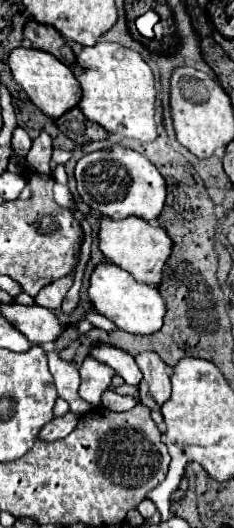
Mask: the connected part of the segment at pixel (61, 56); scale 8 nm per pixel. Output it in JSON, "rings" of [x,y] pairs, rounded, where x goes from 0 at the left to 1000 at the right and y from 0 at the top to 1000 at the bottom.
{"rings":[[[124,36],[124,40],[107,44],[98,66],[107,66],[107,74],[132,78],[132,89],[184,93],[184,97],[235,104],[261,119],[303,123],[303,112],[312,112],[321,104],[312,104],[312,97],[278,85],[261,63],[252,63],[235,51],[218,51],[218,47],[175,47],[175,44],[158,44],[150,36]]]}

